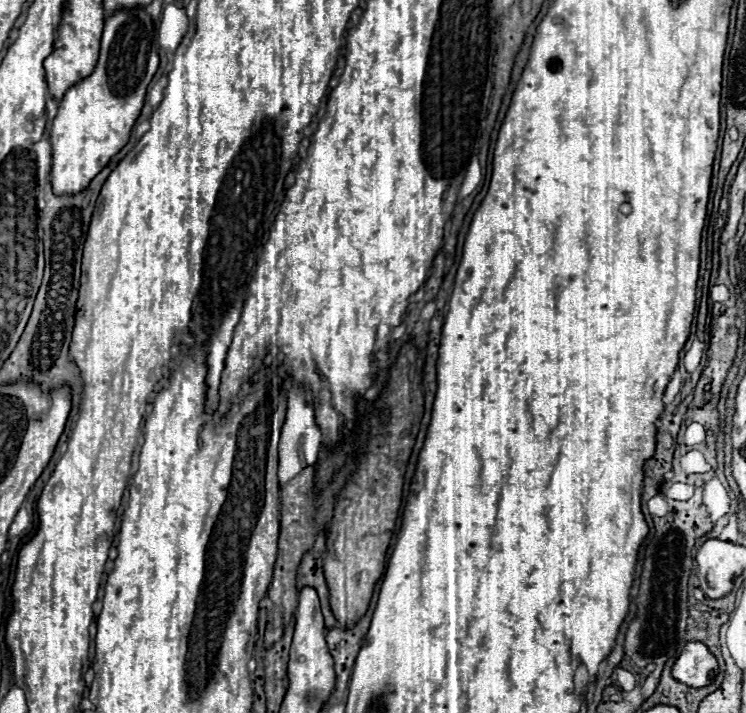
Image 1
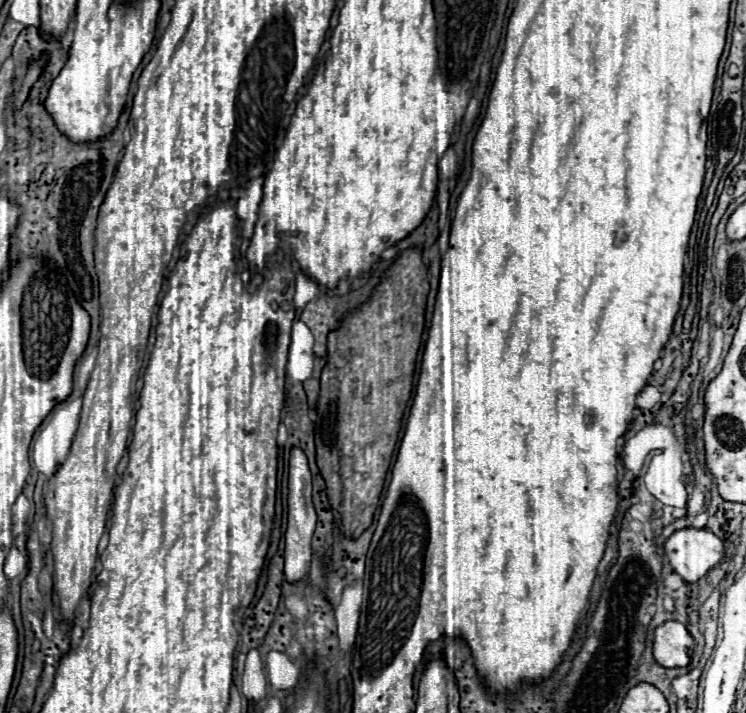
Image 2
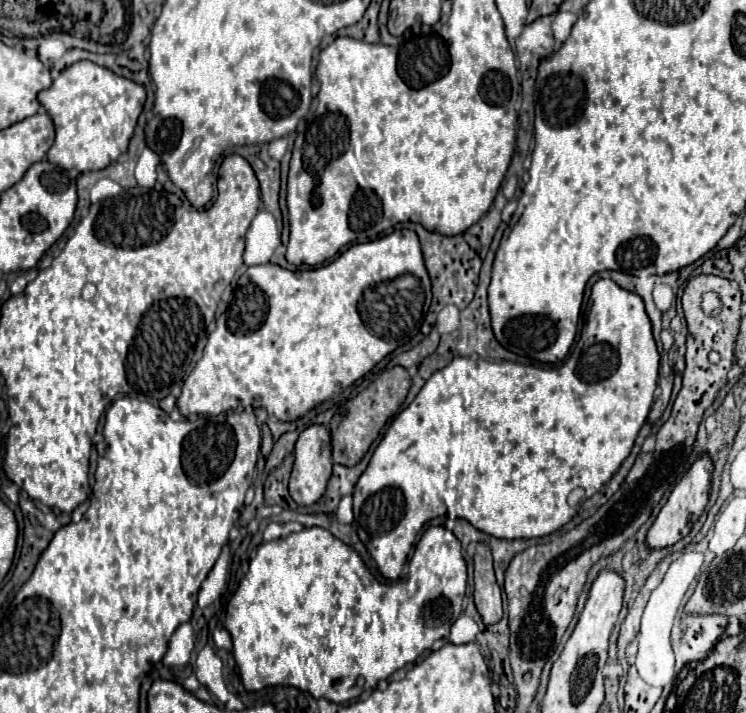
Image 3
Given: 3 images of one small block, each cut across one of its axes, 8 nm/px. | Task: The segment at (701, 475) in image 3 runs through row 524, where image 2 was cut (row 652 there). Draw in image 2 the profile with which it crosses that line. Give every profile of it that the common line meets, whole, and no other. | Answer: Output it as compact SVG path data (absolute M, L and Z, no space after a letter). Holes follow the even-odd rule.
M668 620L662 626L654 628L652 654L658 664L666 668L688 666L692 652L694 652L694 638L688 634L684 624Z

